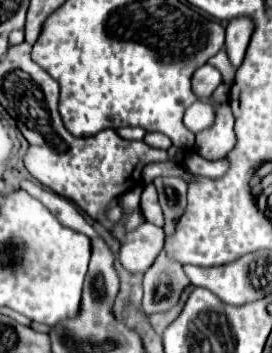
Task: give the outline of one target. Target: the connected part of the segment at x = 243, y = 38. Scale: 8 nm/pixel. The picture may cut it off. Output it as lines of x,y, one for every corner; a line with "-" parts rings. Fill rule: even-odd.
238,16
230,20
226,27
226,48
224,50
236,68
244,60
252,32
254,32
254,20
250,16

